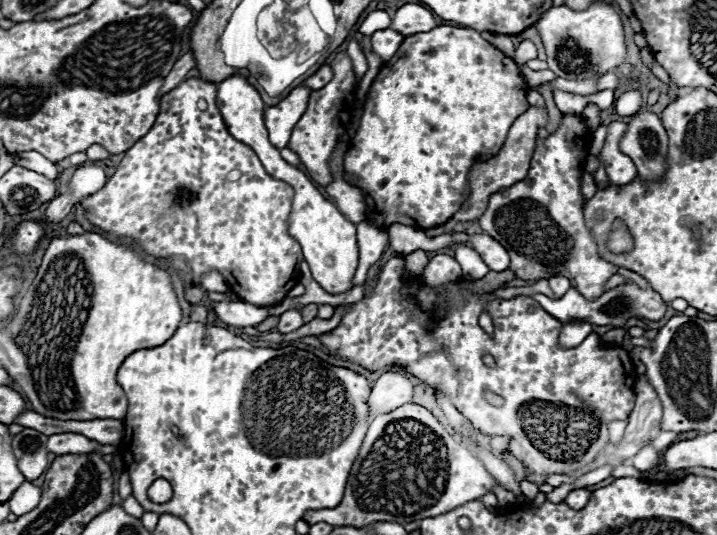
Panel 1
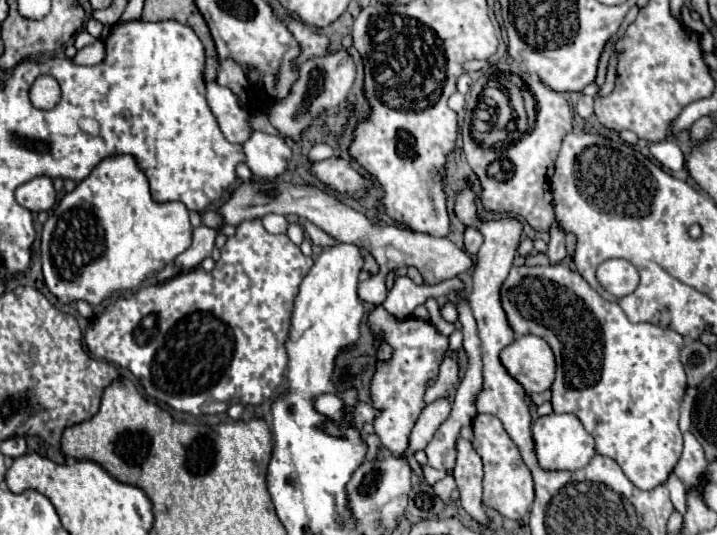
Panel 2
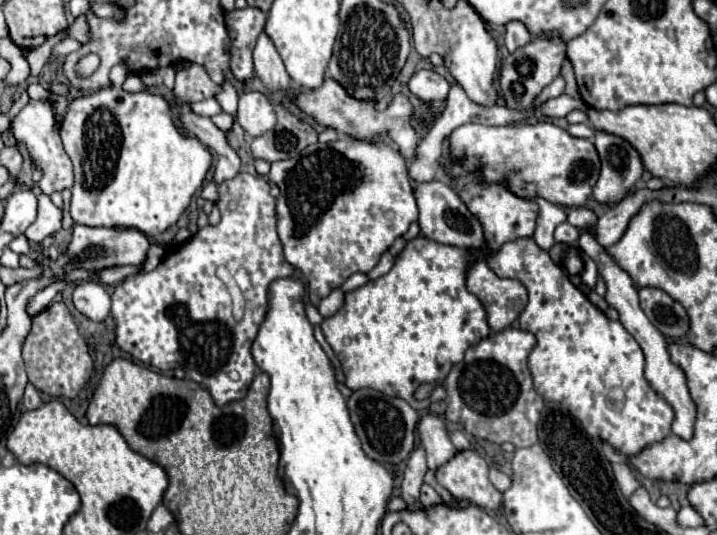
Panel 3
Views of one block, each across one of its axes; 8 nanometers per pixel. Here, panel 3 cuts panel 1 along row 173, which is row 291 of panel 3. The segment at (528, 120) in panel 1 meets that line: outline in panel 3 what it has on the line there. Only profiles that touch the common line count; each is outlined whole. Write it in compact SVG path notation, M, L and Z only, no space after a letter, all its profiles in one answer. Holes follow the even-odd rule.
M482 260L468 268L466 286L484 304L488 312L488 324L494 332L508 328L528 304L528 290L524 284L496 276Z

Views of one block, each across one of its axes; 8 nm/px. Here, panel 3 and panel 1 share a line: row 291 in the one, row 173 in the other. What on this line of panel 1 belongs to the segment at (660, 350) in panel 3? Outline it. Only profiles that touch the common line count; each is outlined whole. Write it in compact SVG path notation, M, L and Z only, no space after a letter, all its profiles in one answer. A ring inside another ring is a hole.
M610 122L604 148L598 156L604 162L604 168L606 168L610 182L616 186L624 186L624 184L632 182L638 174L634 162L628 156L624 156L618 148L618 142L620 142L620 136L624 134L624 130L626 130L624 122Z

